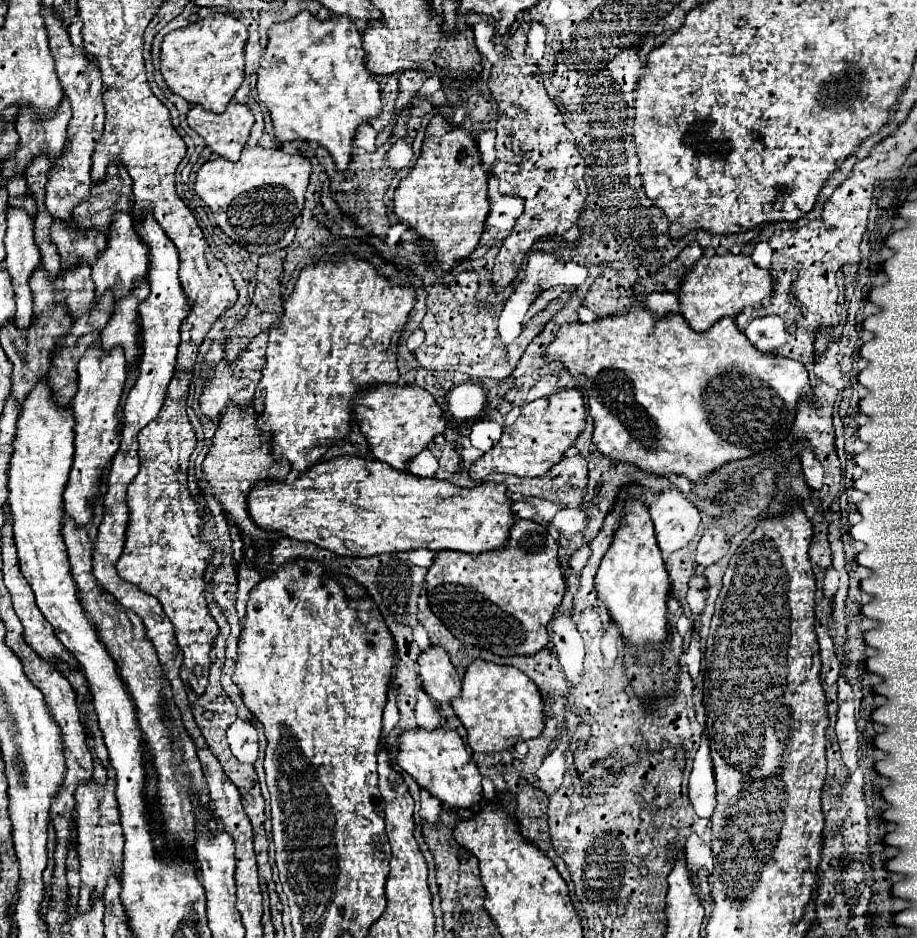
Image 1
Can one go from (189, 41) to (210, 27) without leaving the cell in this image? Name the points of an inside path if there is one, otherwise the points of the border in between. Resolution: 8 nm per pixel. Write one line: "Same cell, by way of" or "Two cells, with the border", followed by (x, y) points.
Same cell, by way of (199, 35)

